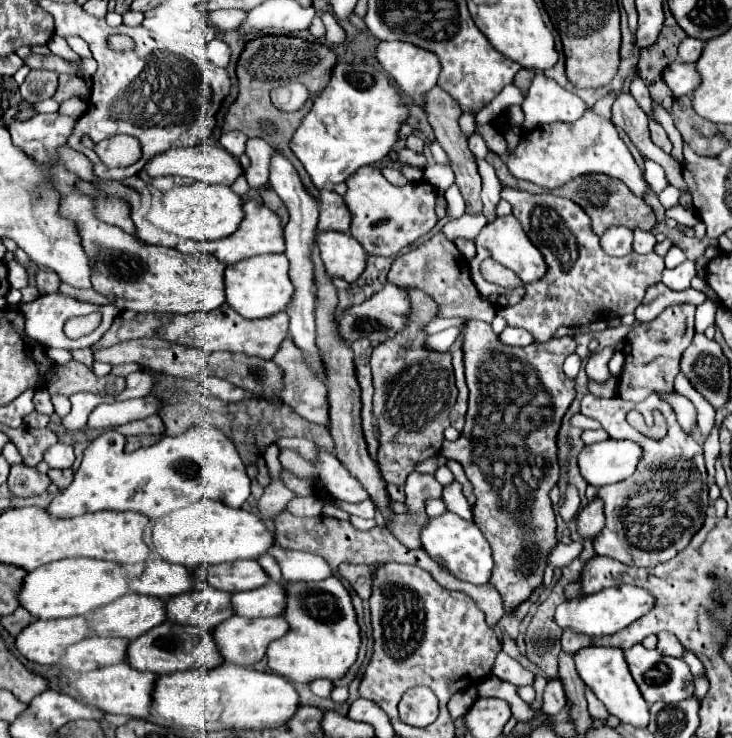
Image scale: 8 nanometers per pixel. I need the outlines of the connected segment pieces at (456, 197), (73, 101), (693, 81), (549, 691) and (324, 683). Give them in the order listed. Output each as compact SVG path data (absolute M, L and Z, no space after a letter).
M455 184L445 192L445 200L447 200L447 216L449 218L457 220L465 214L465 202L463 202L463 198L459 194L459 188Z
M77 96L65 100L65 102L61 104L61 108L59 108L61 114L69 114L69 116L75 116L75 118L79 118L85 110L87 110L87 104L85 104L81 98L77 98Z
M673 62L661 72L663 82L667 88L673 92L673 96L687 96L699 86L699 74L695 74L693 64L683 64L683 62Z
M553 678L547 682L545 686L545 692L543 692L543 712L549 714L549 716L555 716L559 714L563 708L565 708L565 694L563 694L563 686L561 686L561 680L559 678Z
M319 678L319 680L315 680L315 682L309 682L309 686L311 686L311 692L313 692L313 694L323 696L323 698L329 698L329 694L331 694L331 690L333 690L331 680L325 680L325 678Z

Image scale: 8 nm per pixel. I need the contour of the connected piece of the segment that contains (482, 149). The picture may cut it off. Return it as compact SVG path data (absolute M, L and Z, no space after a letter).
M471 134L469 136L469 150L477 156L477 158L485 158L487 156L487 144L485 144L485 140L483 140L483 136L481 134Z

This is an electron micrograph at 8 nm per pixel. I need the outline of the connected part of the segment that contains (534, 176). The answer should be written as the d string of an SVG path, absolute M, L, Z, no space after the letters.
M587 110L583 118L573 124L553 122L525 132L517 148L507 156L507 166L515 178L533 182L547 190L559 188L577 176L599 172L623 180L639 198L647 198L647 194L651 192L643 170L633 160L625 142L619 138L617 128L607 118L601 118L591 110Z

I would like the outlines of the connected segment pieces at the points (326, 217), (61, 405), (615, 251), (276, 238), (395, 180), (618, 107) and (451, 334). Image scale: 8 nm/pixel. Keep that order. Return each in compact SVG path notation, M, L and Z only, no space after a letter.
M333 190L319 192L319 230L337 230L337 232L349 232L351 216L349 210L339 194Z
M55 394L51 400L53 400L53 406L55 406L55 412L57 412L61 418L69 414L69 410L71 410L69 396L65 396L65 394Z
M613 226L601 236L601 246L609 256L627 256L633 252L633 230Z
M247 200L243 204L243 212L245 218L239 224L239 230L235 230L235 234L221 238L221 240L213 240L213 242L203 242L203 250L199 252L207 252L207 254L215 254L215 258L219 258L219 262L223 264L235 264L239 260L245 260L249 256L257 256L257 254L271 254L271 252L283 252L285 250L285 242L283 242L283 228L279 222L279 216L275 212L271 212L267 206L259 204L257 200Z
M385 166L383 170L383 176L391 182L391 184L397 184L397 186L405 186L409 180L401 174L401 170L397 170L397 168L393 168L393 166Z
M621 92L613 104L613 116L611 116L611 122L617 126L617 128L625 128L627 136L631 138L631 142L637 146L637 150L655 160L657 164L663 166L665 174L667 174L667 180L669 184L673 184L675 188L681 190L681 198L679 198L679 204L683 208L689 210L691 206L691 192L687 188L687 184L683 182L683 176L681 176L681 164L675 162L669 154L665 154L659 146L655 146L649 138L649 128L647 128L647 116L645 112L637 106L637 102L633 100L631 94L625 94Z
M448 328L429 335L425 346L429 350L436 352L447 352L447 350L449 350L449 346L457 340L457 336L459 336L459 330L457 330L457 328Z

